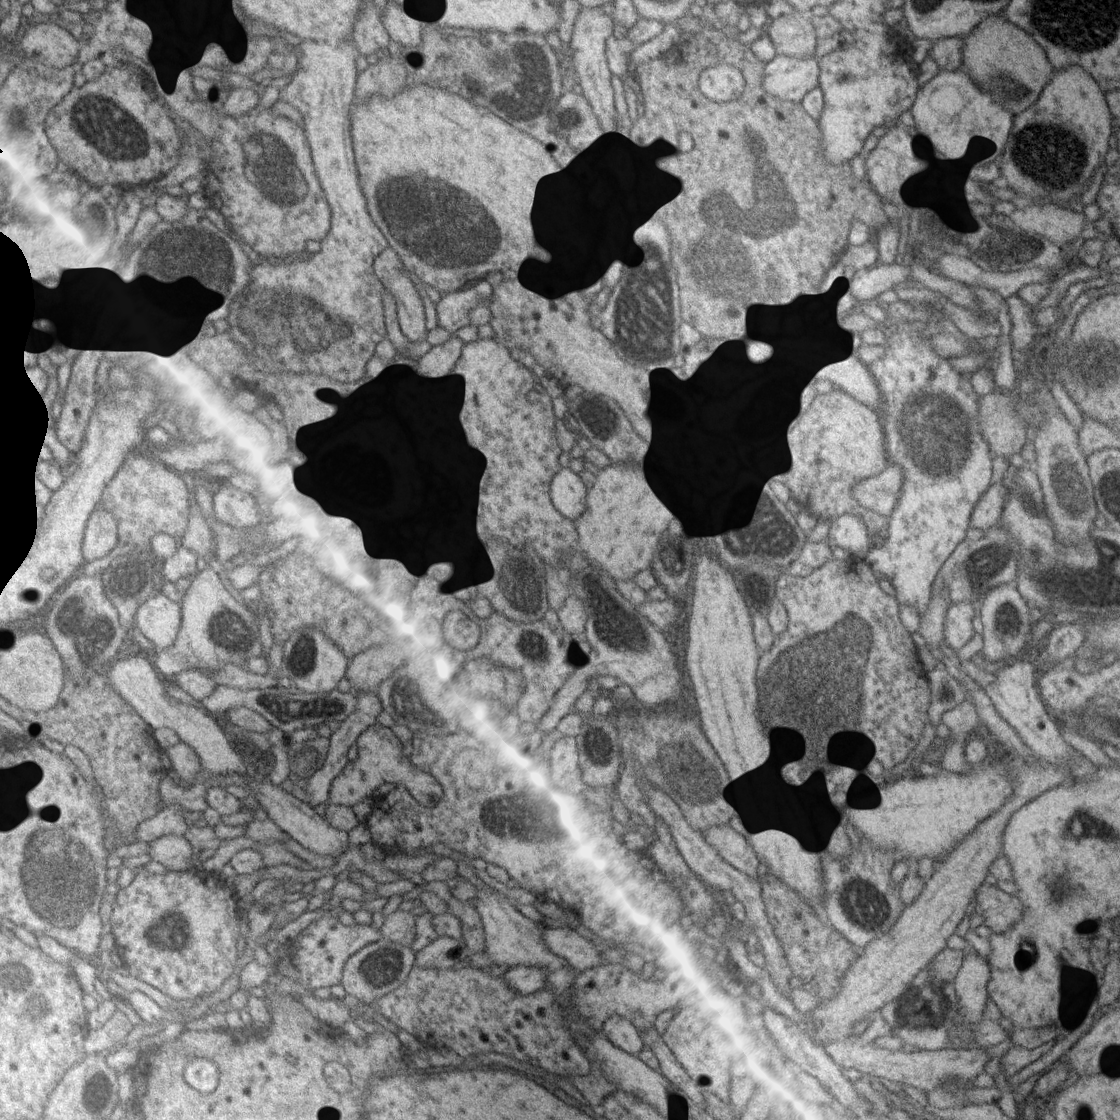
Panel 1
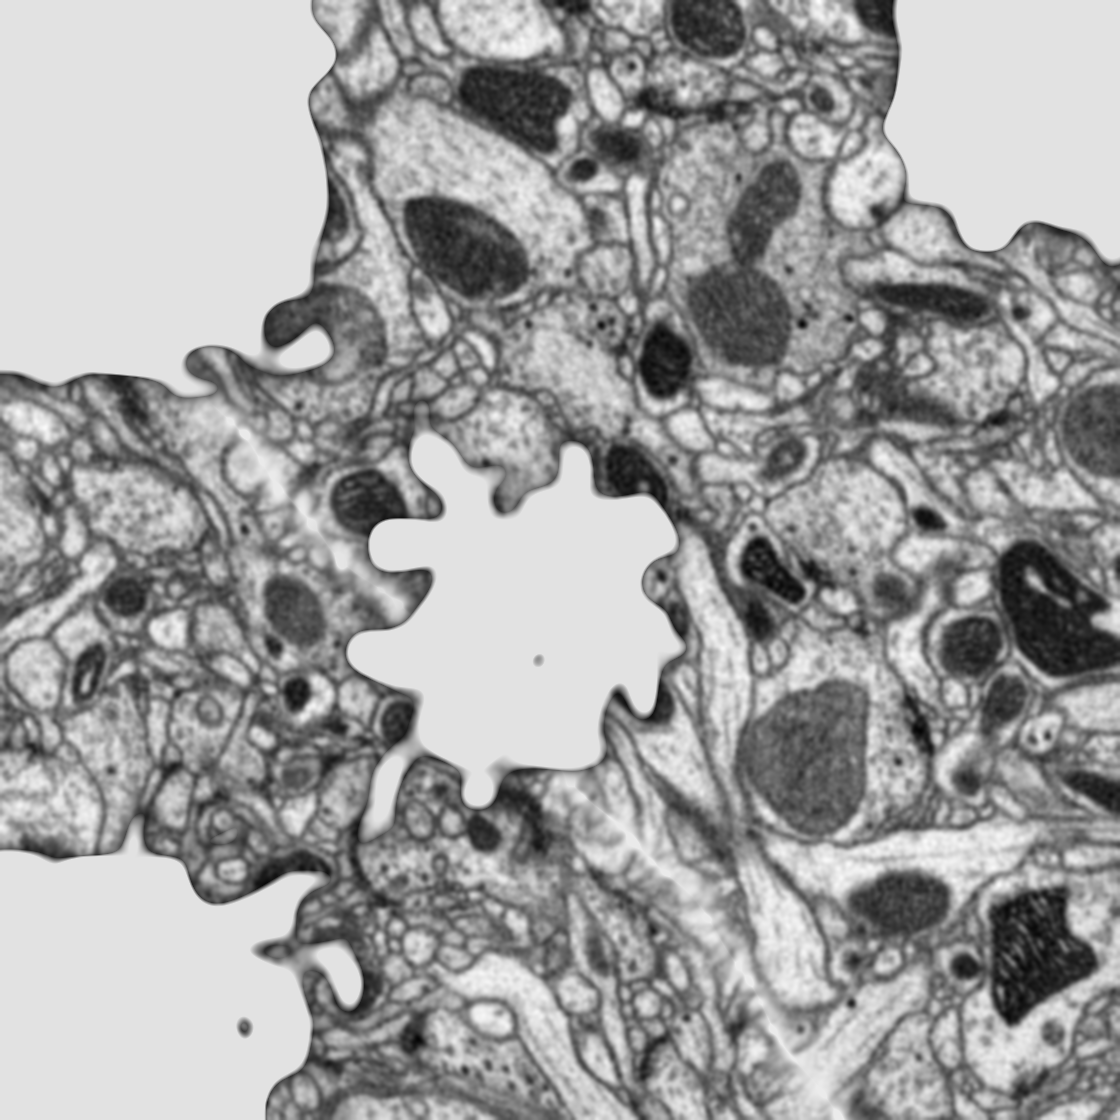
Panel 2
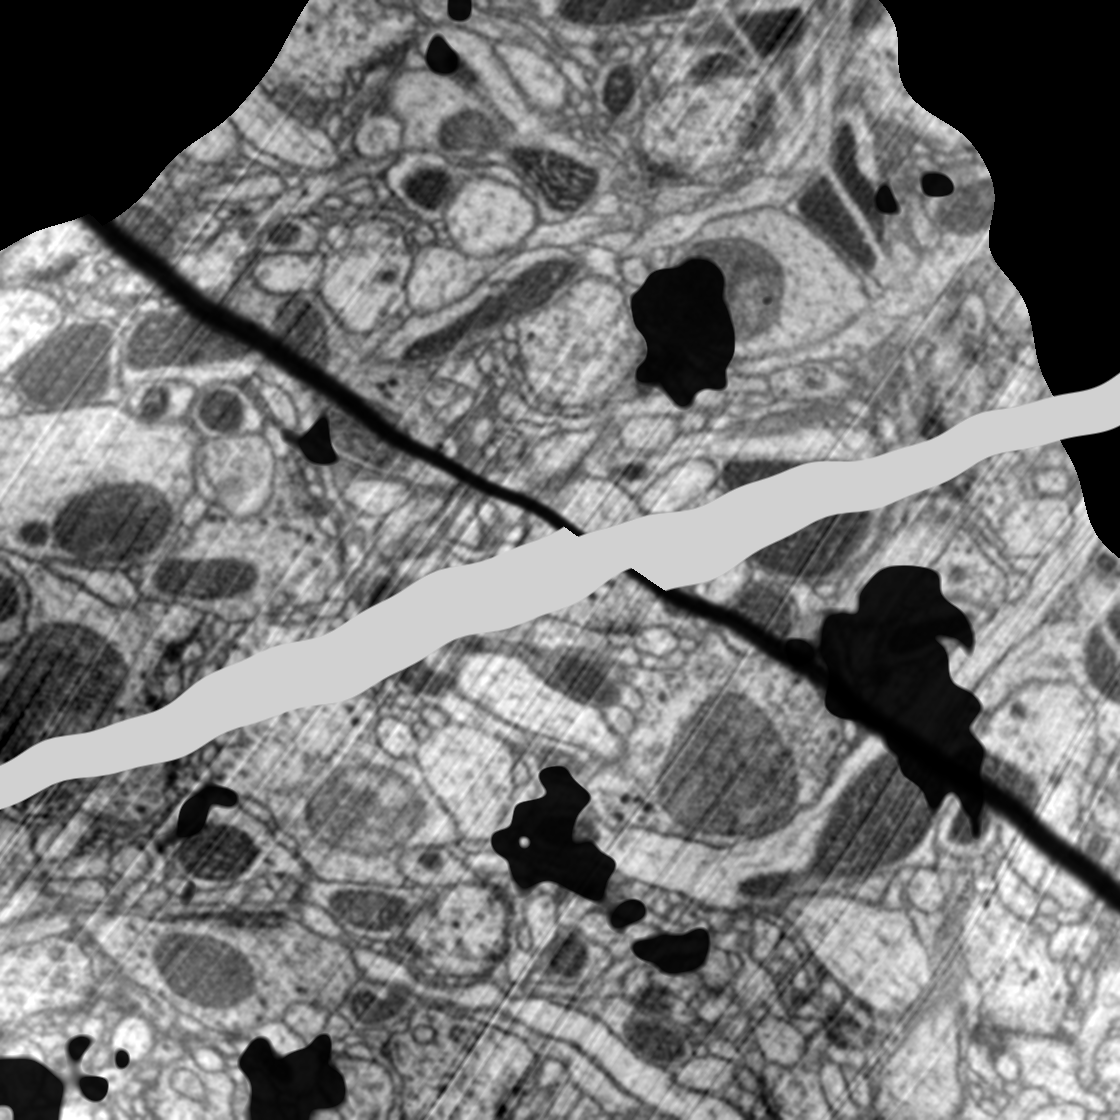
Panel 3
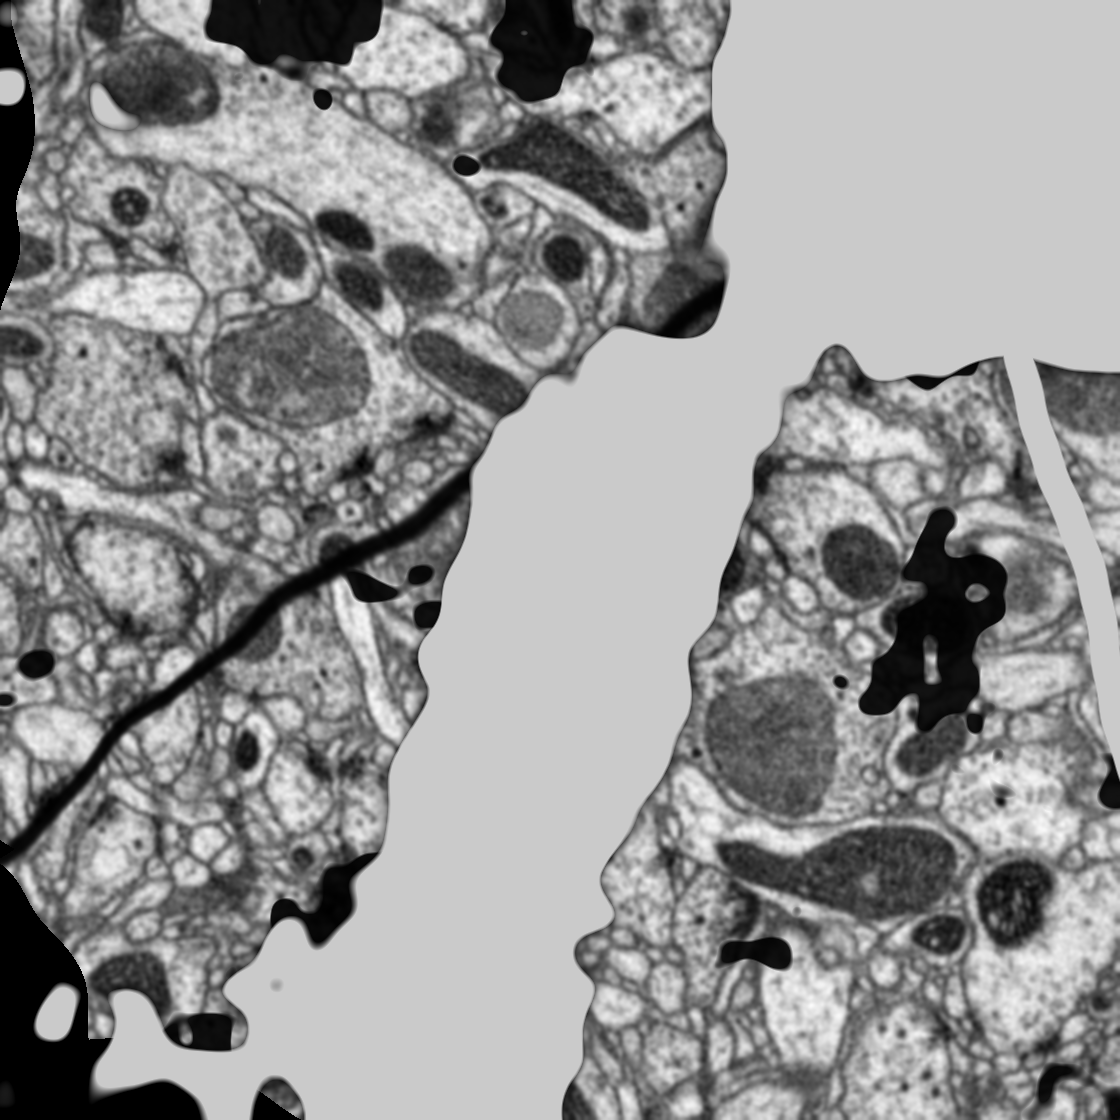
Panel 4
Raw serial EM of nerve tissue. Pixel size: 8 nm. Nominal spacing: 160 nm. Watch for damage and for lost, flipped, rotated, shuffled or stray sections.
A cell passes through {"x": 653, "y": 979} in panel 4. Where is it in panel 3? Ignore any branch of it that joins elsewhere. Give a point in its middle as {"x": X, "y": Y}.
{"x": 780, "y": 1043}

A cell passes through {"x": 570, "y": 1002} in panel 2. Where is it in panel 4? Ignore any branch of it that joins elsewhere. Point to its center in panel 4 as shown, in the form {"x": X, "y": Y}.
{"x": 610, "y": 1007}

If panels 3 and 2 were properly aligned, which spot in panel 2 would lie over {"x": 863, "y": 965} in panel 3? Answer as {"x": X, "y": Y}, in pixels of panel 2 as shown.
{"x": 787, "y": 998}

